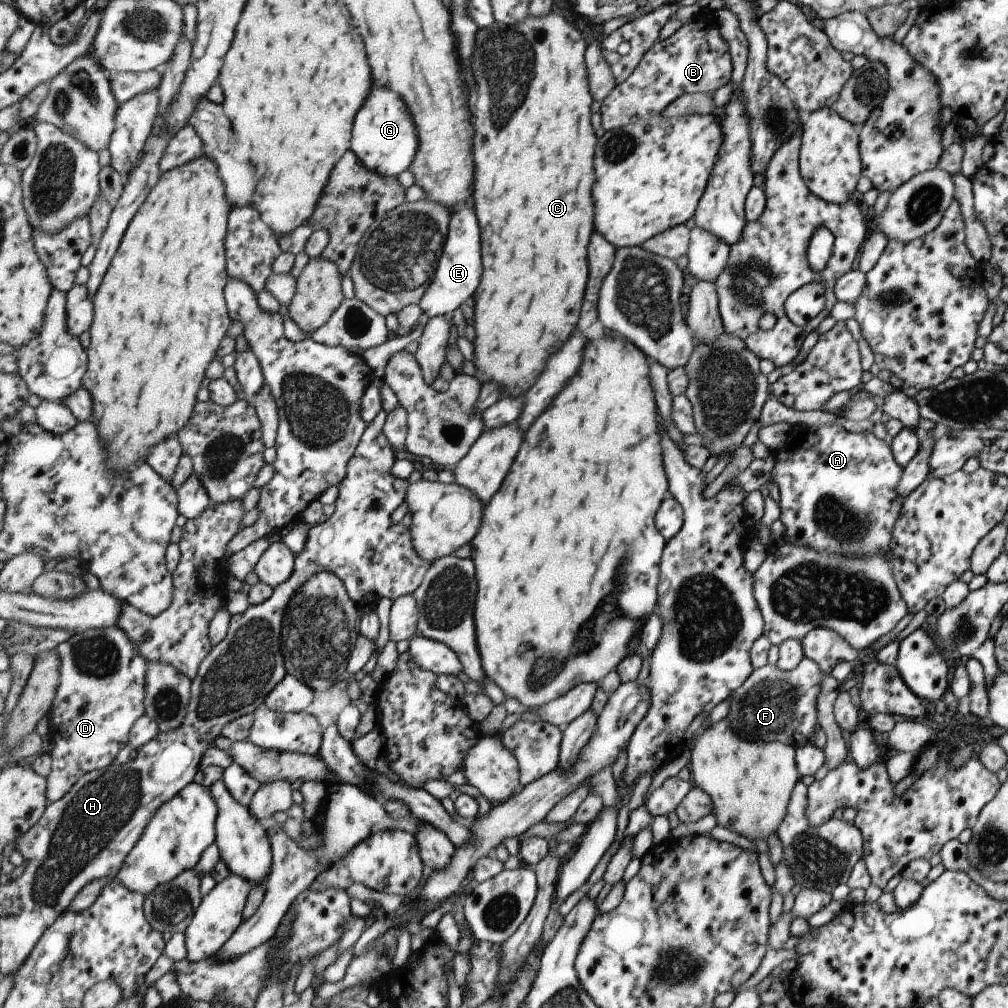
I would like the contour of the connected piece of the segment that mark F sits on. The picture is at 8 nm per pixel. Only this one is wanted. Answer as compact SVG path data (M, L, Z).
M805 657L790 671L779 670L775 664L770 665L768 663L758 669L752 669L752 673L749 674L744 684L730 694L730 706L727 715L729 726L741 738L749 741L777 741L792 746L794 750L807 745L812 738L810 734L813 734L813 728L815 728L816 694L821 675L823 673L819 670L819 667L812 660Z

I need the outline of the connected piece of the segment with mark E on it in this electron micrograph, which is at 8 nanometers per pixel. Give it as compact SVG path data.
M463 206L457 212L452 212L448 239L443 246L441 260L437 259L437 272L428 292L423 294L421 306L425 314L432 317L450 316L453 310L461 308L463 304L471 303L477 286L481 284L483 276L483 262L481 262L481 228L473 206Z

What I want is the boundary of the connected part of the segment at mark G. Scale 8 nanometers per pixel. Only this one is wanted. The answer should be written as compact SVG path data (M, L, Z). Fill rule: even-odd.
M373 86L369 102L363 106L361 114L357 114L353 128L353 150L366 167L384 175L398 177L411 168L419 150L419 138L415 120L403 96L395 94L395 90L389 90L389 86Z

